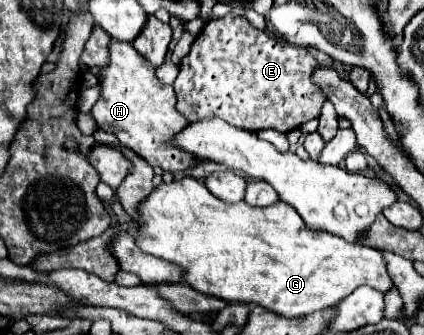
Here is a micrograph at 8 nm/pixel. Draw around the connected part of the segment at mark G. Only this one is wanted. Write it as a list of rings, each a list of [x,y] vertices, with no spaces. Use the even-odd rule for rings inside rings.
[[[183,177],[155,187],[139,203],[137,215],[133,239],[141,251],[175,263],[183,269],[185,285],[225,301],[255,303],[285,317],[305,317],[337,305],[359,285],[369,285],[383,293],[391,287],[391,277],[387,275],[385,259],[379,249],[353,245],[343,237],[325,231],[307,231],[307,225],[299,219],[299,213],[281,201],[269,207],[251,207],[245,201],[233,205],[213,197],[195,177]]]

